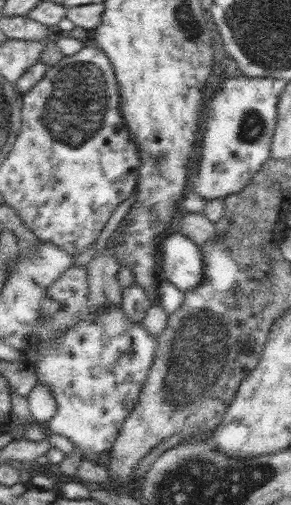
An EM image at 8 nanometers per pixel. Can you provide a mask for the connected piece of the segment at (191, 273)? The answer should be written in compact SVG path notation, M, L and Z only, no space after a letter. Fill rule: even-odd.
M183 233L165 234L161 239L162 274L171 284L185 292L197 288L207 272L204 272L202 250Z

